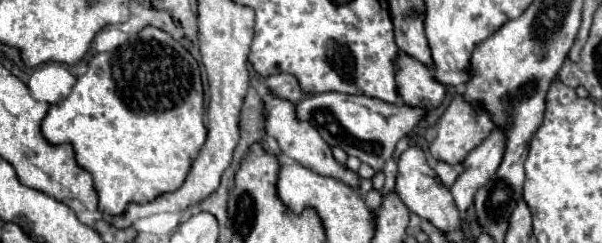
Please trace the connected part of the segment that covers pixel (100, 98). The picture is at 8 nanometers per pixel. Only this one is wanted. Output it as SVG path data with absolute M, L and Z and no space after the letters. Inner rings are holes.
M144 27L134 41L90 59L88 71L78 77L72 93L48 109L42 133L52 145L70 143L80 167L92 173L100 211L118 215L128 203L148 203L160 193L176 191L206 141L204 89L196 59L162 29Z

